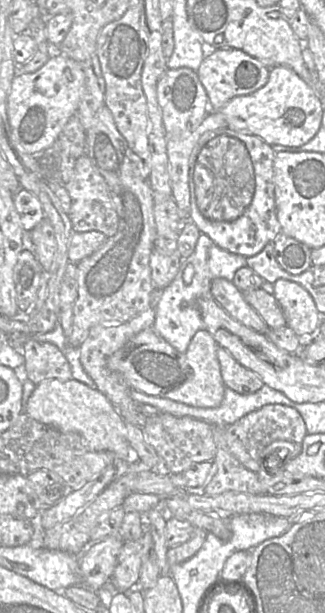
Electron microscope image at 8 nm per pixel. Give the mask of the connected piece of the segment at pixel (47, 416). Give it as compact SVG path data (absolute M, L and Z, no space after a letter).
M48 379L36 384L24 404L24 413L61 432L78 433L84 445L91 451L110 451L121 463L137 461L135 451L128 444L121 416L104 394L82 382L74 379Z

